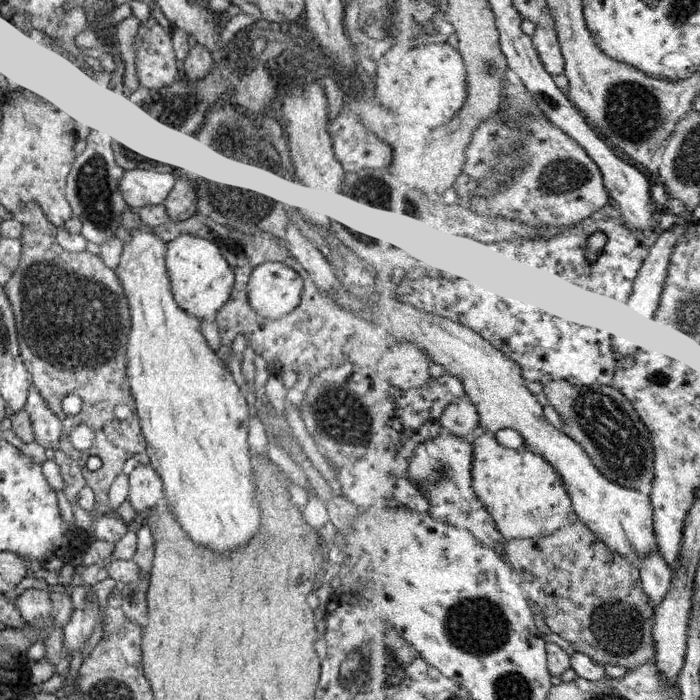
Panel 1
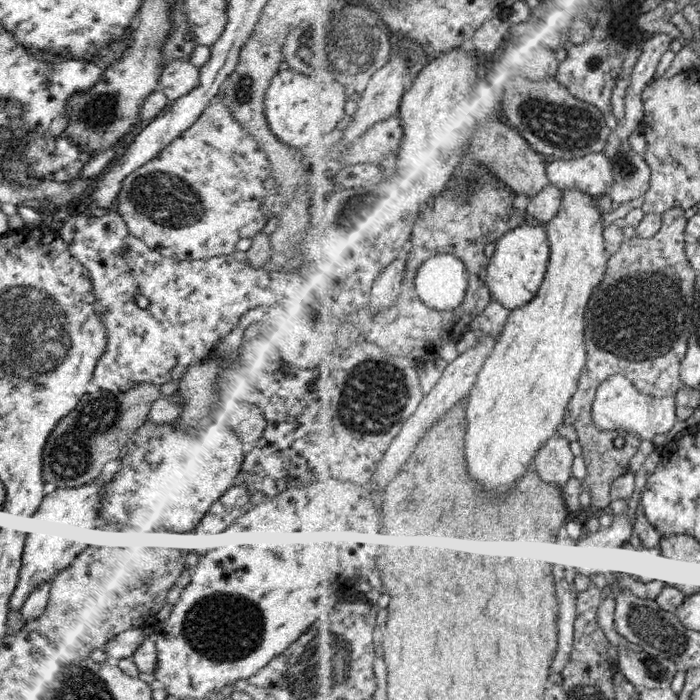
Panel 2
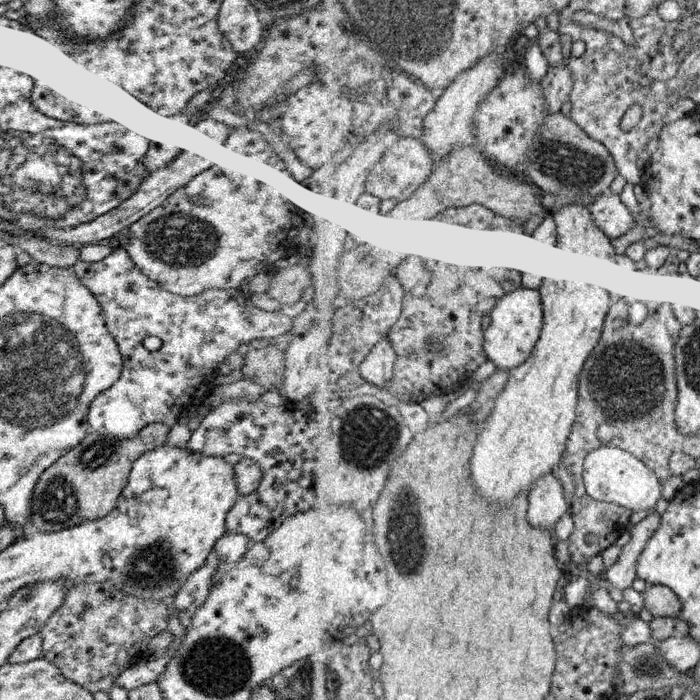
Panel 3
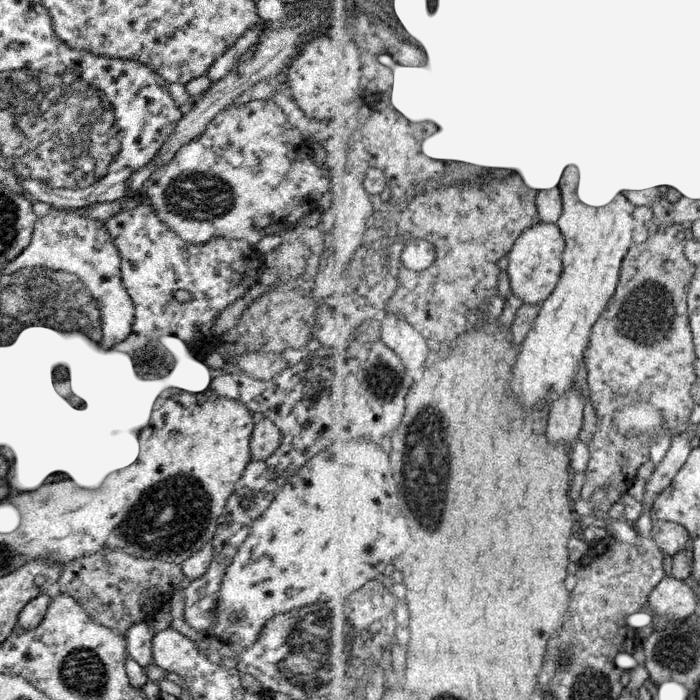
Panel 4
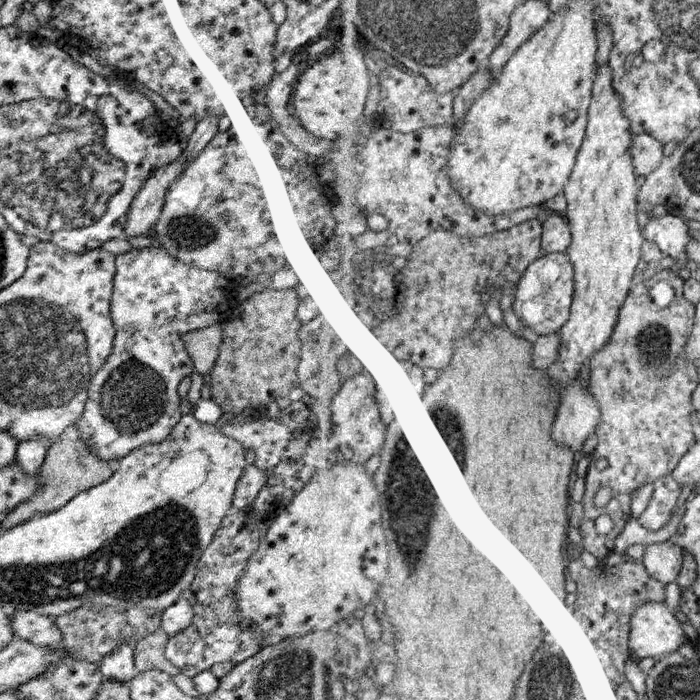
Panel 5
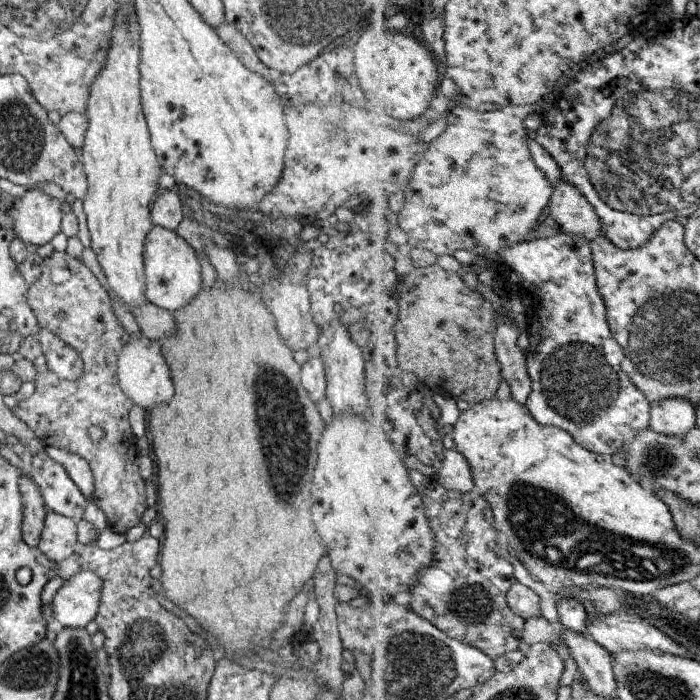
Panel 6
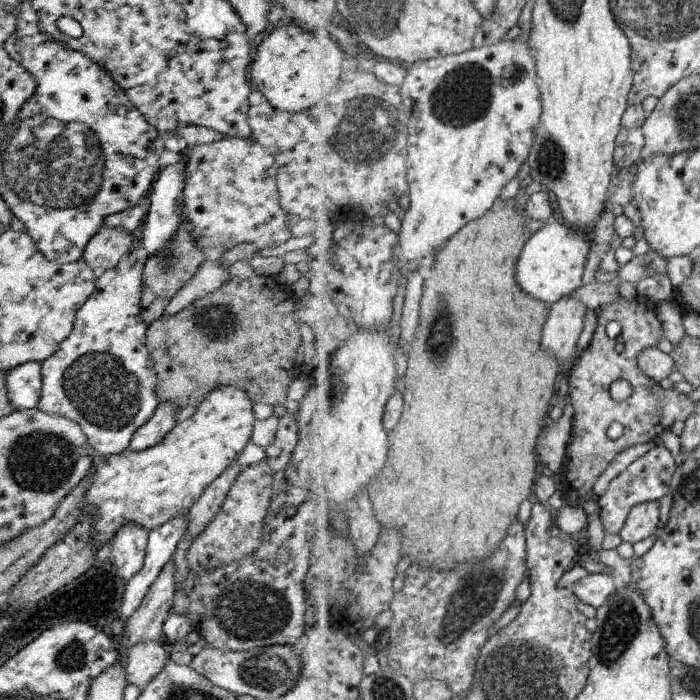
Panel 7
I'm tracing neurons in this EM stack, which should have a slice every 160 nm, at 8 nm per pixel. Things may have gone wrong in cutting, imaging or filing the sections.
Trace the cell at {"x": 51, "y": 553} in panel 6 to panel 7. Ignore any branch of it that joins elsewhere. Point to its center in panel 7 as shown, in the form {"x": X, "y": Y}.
{"x": 643, "y": 522}

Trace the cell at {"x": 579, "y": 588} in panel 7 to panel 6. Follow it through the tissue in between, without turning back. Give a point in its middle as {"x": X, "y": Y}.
{"x": 77, "y": 601}

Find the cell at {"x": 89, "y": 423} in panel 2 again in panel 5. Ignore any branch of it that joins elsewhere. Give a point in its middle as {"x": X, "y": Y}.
{"x": 68, "y": 467}

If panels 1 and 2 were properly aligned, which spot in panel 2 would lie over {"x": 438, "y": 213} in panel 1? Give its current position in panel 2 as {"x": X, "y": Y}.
{"x": 278, "y": 237}

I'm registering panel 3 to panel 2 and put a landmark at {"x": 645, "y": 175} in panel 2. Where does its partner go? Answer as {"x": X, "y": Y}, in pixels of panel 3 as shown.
{"x": 647, "y": 214}

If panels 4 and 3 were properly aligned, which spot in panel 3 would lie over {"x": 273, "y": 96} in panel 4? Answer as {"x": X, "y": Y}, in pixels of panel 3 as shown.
{"x": 263, "y": 130}

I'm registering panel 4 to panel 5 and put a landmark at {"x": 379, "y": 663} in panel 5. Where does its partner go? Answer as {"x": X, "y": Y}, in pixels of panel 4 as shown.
{"x": 400, "y": 622}

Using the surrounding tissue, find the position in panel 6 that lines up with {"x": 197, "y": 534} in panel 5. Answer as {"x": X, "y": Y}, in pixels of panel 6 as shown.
{"x": 503, "y": 509}

